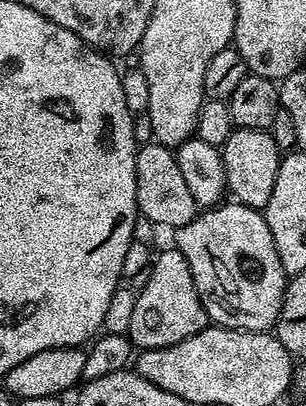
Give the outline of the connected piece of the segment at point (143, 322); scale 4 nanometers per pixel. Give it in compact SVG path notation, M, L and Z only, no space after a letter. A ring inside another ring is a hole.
M170 249L158 255L156 252L144 279L145 284L137 291L128 333L134 348L150 351L170 347L179 341L187 341L187 337L210 326L209 315L203 309L203 301L195 289L195 277L191 277L191 265L187 265L187 257L183 257L181 251Z

